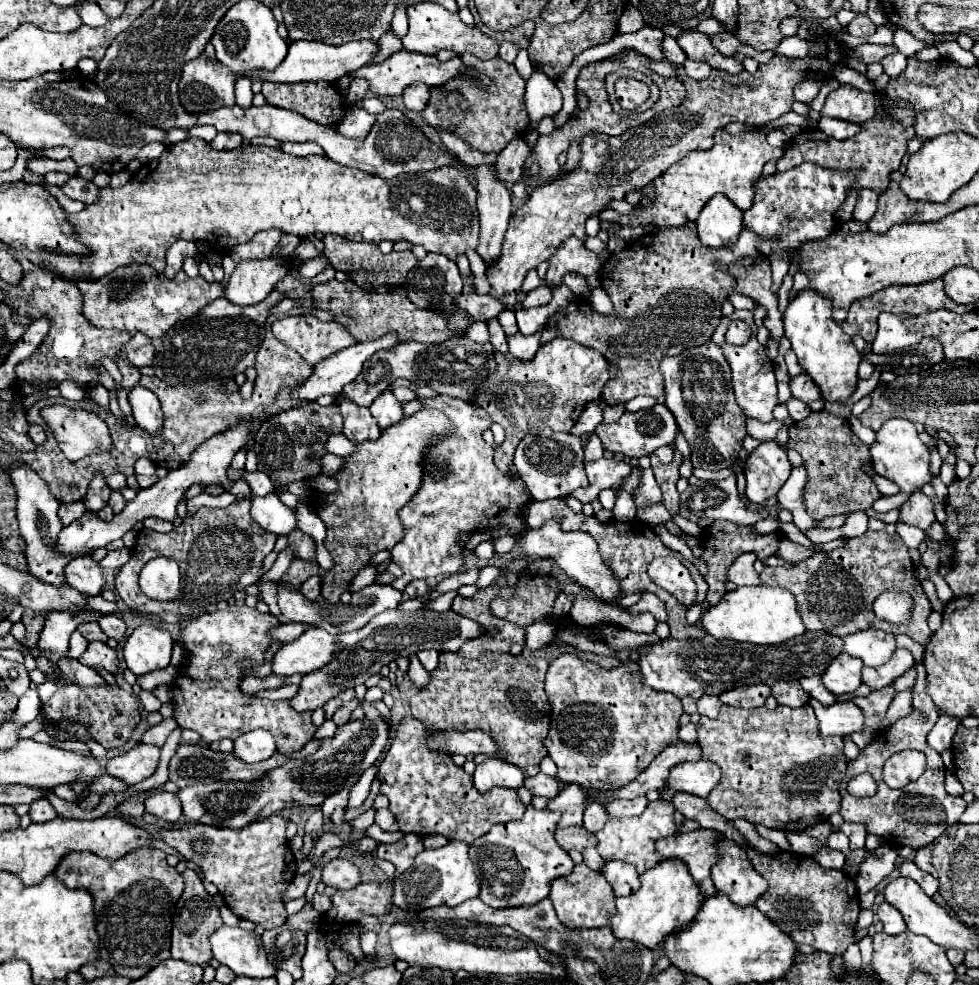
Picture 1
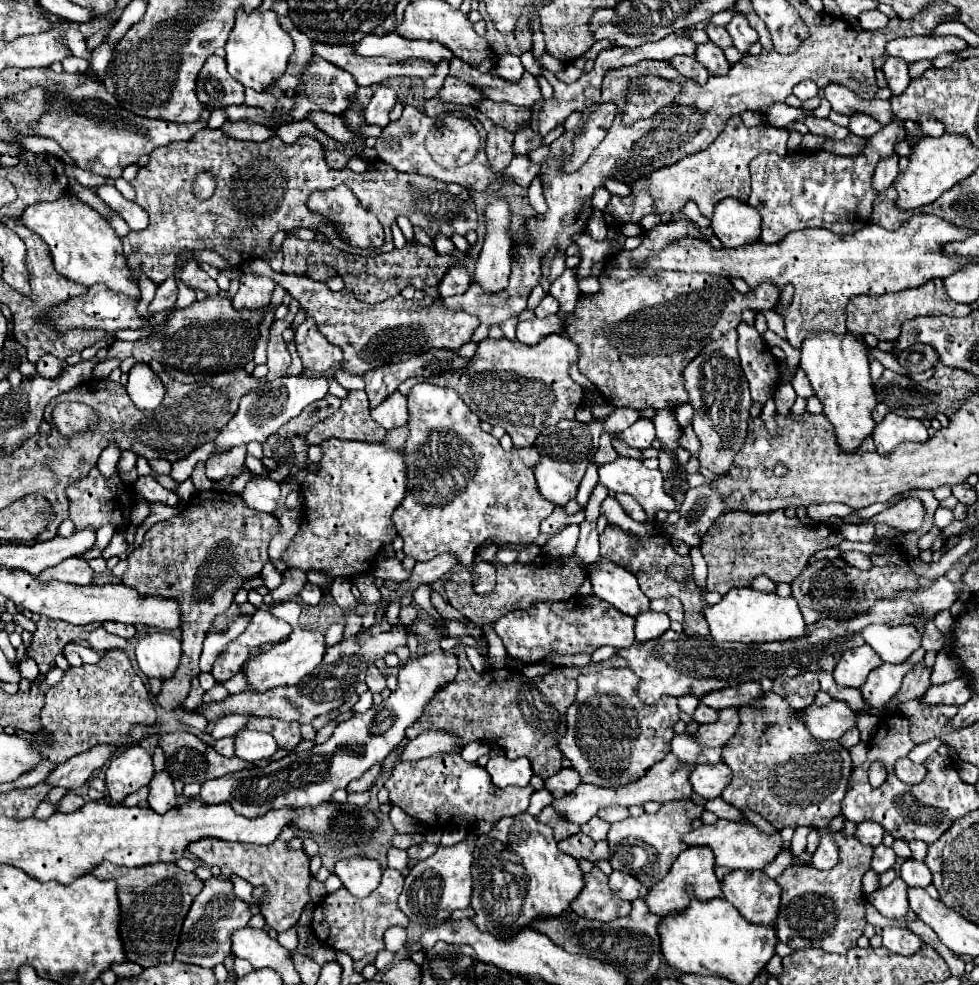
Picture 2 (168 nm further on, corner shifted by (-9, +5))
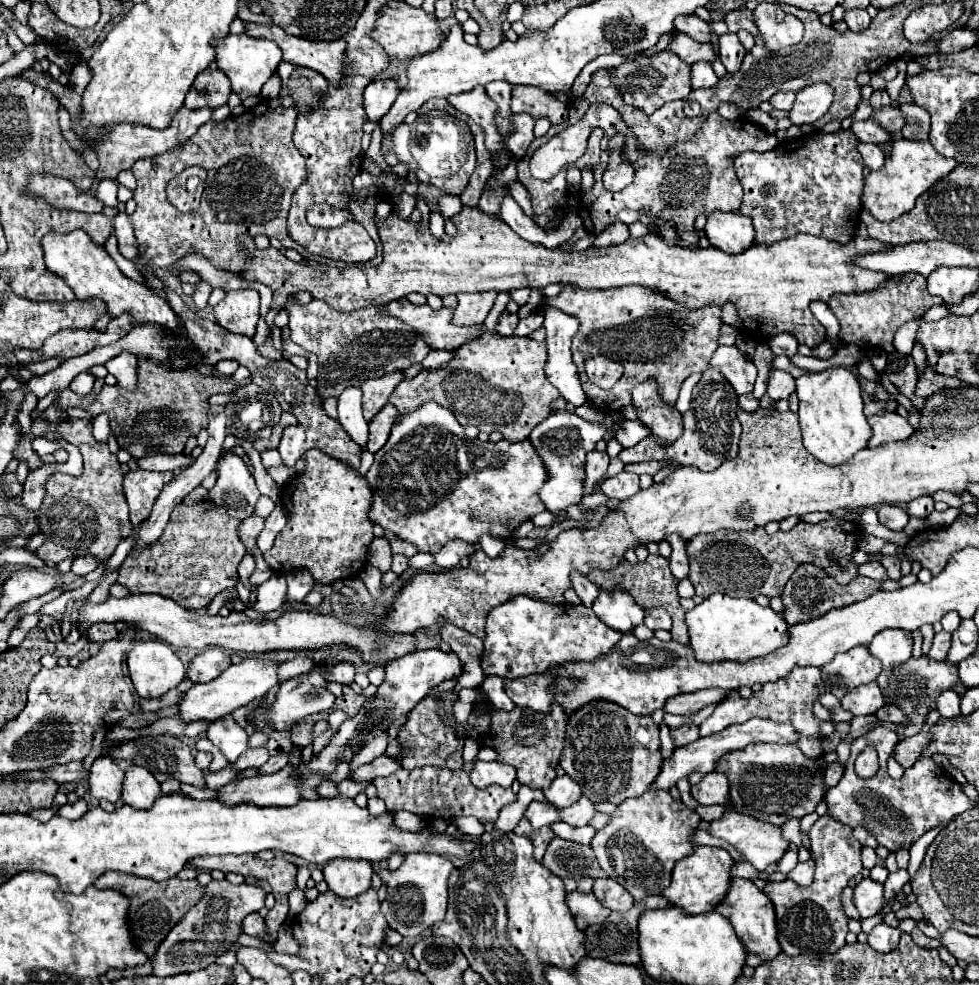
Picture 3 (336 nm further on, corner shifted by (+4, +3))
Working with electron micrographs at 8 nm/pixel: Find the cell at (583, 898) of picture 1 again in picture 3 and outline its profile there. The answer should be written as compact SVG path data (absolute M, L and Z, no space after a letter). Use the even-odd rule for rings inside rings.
M573 891L567 895L567 905L573 913L573 919L577 923L579 929L585 929L587 925L605 921L609 917L609 909L605 909L601 905L601 901L593 895L593 893L581 893L581 891Z

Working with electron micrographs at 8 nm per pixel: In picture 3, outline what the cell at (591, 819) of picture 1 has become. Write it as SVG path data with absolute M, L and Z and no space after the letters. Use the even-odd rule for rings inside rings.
M563 821L551 825L551 829L557 835L565 837L565 839L571 839L571 841L577 841L577 843L585 843L585 845L589 845L591 839L593 839L593 835L595 835L595 829L591 825L587 825L587 827L571 827L571 825L563 823Z

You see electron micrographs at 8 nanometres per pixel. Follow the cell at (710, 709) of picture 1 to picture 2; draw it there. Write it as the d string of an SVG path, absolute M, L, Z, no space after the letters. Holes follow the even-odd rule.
M698 705L698 709L694 711L694 721L698 723L698 725L702 725L702 723L714 723L718 719L718 711L714 711L714 709L710 709L710 707L706 707L706 705Z

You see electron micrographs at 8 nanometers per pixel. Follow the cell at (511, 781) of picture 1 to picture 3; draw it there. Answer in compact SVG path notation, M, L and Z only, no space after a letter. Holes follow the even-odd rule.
M477 761L471 771L471 783L477 787L489 787L493 783L501 787L511 787L515 781L515 767L499 761Z

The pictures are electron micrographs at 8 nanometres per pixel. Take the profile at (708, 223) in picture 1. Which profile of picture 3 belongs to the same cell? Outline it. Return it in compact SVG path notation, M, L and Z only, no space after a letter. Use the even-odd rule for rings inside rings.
M715 211L707 215L705 235L713 247L725 253L741 253L751 247L755 239L751 217L733 211Z

